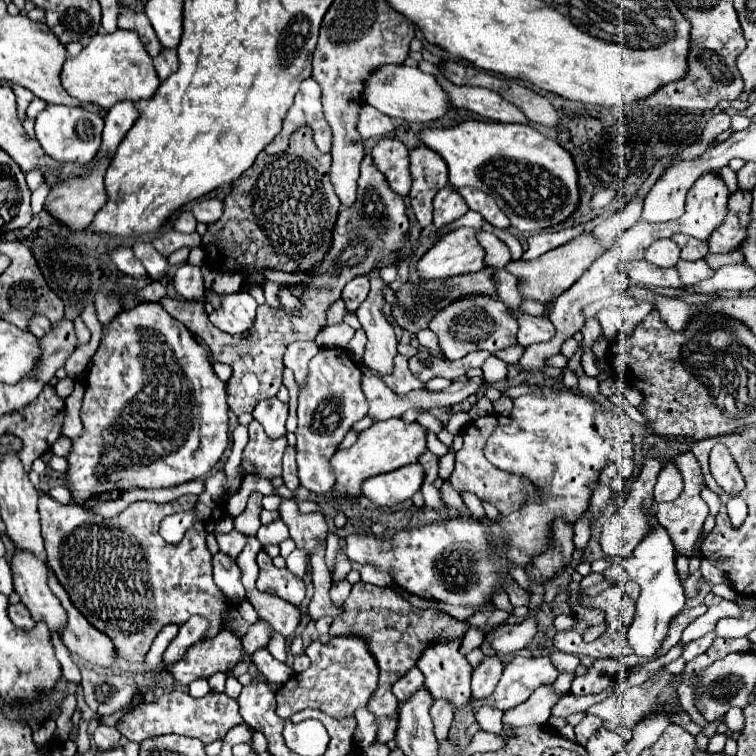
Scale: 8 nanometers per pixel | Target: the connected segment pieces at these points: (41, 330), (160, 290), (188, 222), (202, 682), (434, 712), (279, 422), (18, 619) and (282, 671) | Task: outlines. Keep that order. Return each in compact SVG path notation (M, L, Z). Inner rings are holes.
M37 315L35 319L33 319L33 325L31 325L31 331L33 331L33 335L35 337L45 337L49 331L51 331L51 321L47 319L47 317L43 317L43 315Z
M151 281L145 289L141 289L139 295L141 295L145 301L159 301L159 299L165 297L167 293L165 293L163 283L159 283L159 281Z
M183 211L175 221L175 229L181 233L193 233L195 227L197 227L197 219L189 211Z
M199 677L199 679L189 683L189 695L191 697L203 697L207 693L209 693L209 683L207 683L205 677Z
M437 699L431 707L431 719L433 719L433 733L437 737L437 741L445 741L447 739L447 733L449 733L449 727L453 723L453 709L447 701L441 701Z
M277 397L271 399L263 399L259 401L259 405L253 409L253 417L263 425L265 433L271 439L277 439L281 435L285 435L285 421L289 415L289 405L279 401Z
M17 603L17 605L9 605L9 619L13 621L15 627L23 629L23 631L29 631L33 629L35 621L31 619L31 615L27 613L27 607L23 603Z
M261 649L261 651L255 651L251 661L255 663L255 667L267 677L269 683L275 683L275 685L285 685L291 677L293 677L293 669L287 667L285 663L277 661L267 649Z

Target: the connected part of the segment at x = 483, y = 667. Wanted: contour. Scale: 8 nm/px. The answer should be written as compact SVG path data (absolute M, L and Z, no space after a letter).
M485 655L485 659L473 669L471 693L475 699L483 699L493 693L499 677L503 673L503 661L499 655Z

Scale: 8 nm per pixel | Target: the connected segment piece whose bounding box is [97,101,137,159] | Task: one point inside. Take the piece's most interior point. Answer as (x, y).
(120, 119)

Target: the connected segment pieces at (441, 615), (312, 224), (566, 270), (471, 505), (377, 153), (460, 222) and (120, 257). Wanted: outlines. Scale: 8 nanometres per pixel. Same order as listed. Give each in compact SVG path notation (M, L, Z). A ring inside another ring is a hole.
M361 581L353 585L343 609L345 609L343 615L333 619L331 635L349 635L349 633L361 635L367 639L371 653L375 653L379 665L379 687L371 695L367 707L377 721L377 739L383 739L383 743L387 743L395 737L395 727L397 727L399 701L391 693L393 683L415 665L415 661L419 659L421 651L429 641L459 637L469 629L469 623L465 619L455 619L453 615L439 609L417 609L403 597L401 589L375 587Z
M303 127L297 129L291 135L289 147L285 149L283 155L269 155L261 151L253 163L235 183L231 193L225 197L225 213L219 221L211 223L207 233L203 235L203 247L217 249L219 255L207 255L207 265L213 271L245 271L245 269L281 269L287 273L297 273L297 271L311 271L315 261L321 261L327 249L331 247L331 231L339 213L339 199L333 191L333 185L329 181L329 165L331 157L327 153L319 153L319 149L313 143L311 129Z
M589 231L589 233L583 233L583 235L575 237L573 241L565 243L565 245L561 245L561 247L555 247L555 249L543 253L537 259L531 259L531 261L511 261L507 265L507 269L515 277L521 277L523 279L523 283L519 285L523 299L537 299L537 301L543 301L545 303L551 297L561 295L563 291L567 291L593 265L593 261L597 257L601 257L603 253L605 253L603 245Z
M467 493L467 495L463 495L463 501L465 501L465 505L467 505L471 517L475 517L477 521L485 521L485 519L487 519L485 509L483 509L483 505L477 501L477 497L473 497L473 495Z
M383 137L371 151L377 169L387 177L393 191L409 195L411 173L409 173L409 149L397 141Z
M469 210L461 219L456 220L454 223L445 227L442 231L438 232L437 238L439 239L440 234L447 233L448 230L452 231L460 227L473 227L473 229L481 229L484 219L480 213Z
M119 247L111 253L113 263L119 267L119 271L123 271L125 275L133 277L133 279L147 279L147 271L143 269L143 263L133 255L131 247Z

